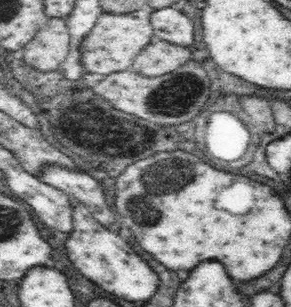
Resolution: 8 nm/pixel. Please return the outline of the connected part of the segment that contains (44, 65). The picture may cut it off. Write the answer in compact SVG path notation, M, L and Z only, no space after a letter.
M49 18L48 23L37 32L34 39L21 48L19 56L32 68L52 72L60 68L66 60L70 47L71 37L66 20Z

